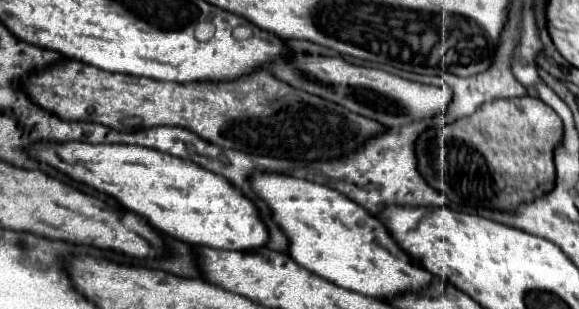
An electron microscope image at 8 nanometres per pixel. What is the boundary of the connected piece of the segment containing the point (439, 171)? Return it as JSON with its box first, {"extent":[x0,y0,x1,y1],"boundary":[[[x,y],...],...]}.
{"extent":[417,97,563,213],"boundary":[[[519,97],[519,99],[497,99],[493,103],[485,103],[479,111],[465,119],[457,119],[455,123],[443,129],[425,131],[417,145],[417,161],[419,173],[423,179],[433,185],[437,191],[445,193],[455,205],[479,205],[483,209],[515,213],[521,203],[531,203],[537,197],[543,197],[555,187],[555,163],[553,151],[563,141],[563,121],[561,117],[535,97]]]}

